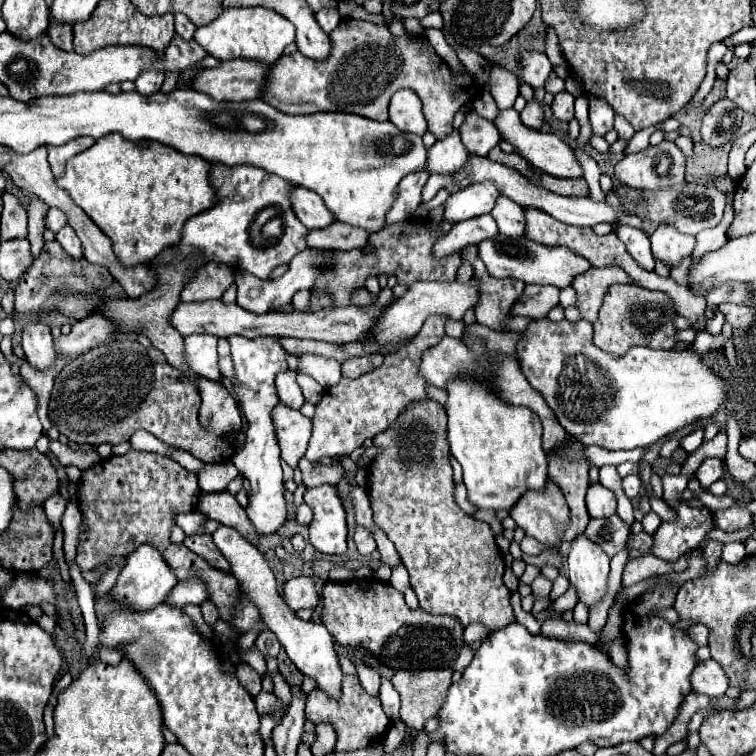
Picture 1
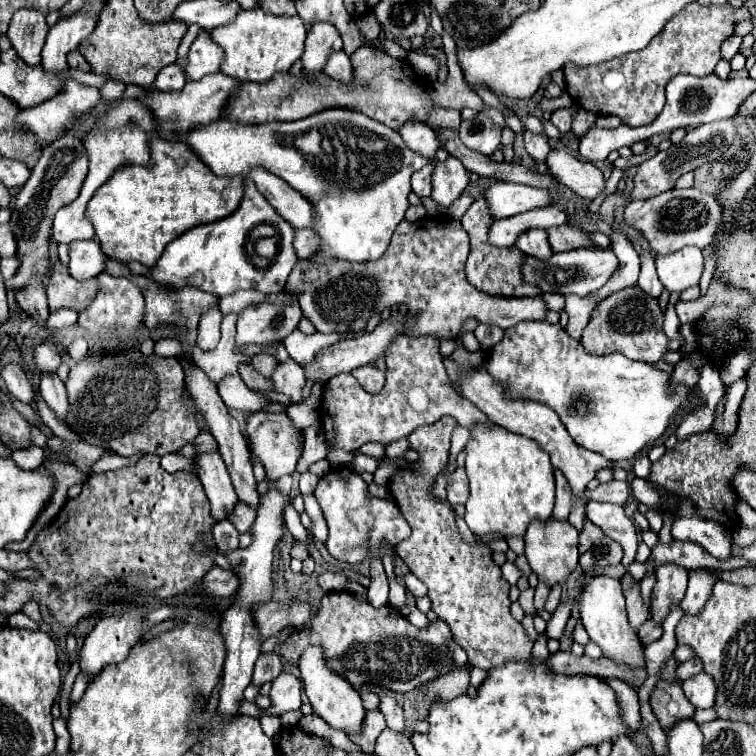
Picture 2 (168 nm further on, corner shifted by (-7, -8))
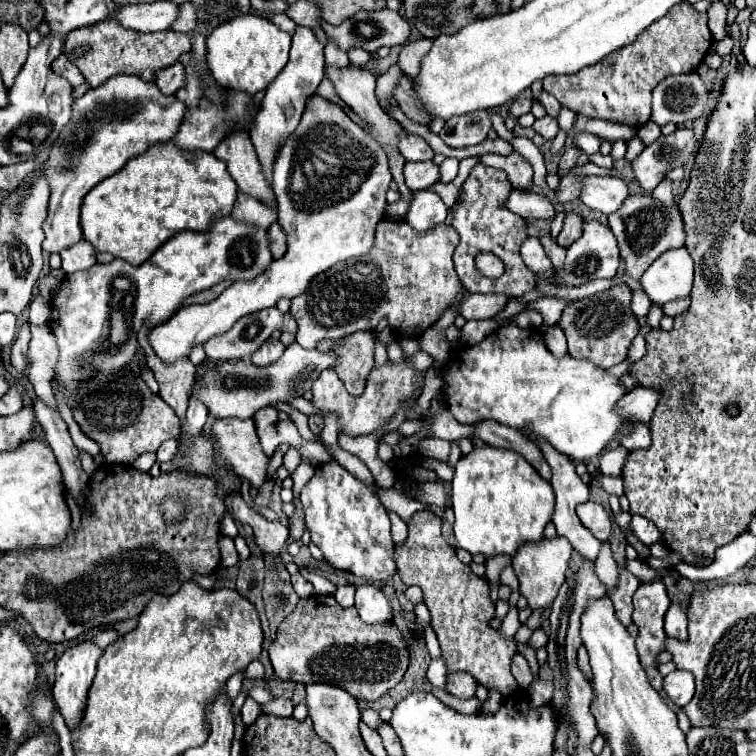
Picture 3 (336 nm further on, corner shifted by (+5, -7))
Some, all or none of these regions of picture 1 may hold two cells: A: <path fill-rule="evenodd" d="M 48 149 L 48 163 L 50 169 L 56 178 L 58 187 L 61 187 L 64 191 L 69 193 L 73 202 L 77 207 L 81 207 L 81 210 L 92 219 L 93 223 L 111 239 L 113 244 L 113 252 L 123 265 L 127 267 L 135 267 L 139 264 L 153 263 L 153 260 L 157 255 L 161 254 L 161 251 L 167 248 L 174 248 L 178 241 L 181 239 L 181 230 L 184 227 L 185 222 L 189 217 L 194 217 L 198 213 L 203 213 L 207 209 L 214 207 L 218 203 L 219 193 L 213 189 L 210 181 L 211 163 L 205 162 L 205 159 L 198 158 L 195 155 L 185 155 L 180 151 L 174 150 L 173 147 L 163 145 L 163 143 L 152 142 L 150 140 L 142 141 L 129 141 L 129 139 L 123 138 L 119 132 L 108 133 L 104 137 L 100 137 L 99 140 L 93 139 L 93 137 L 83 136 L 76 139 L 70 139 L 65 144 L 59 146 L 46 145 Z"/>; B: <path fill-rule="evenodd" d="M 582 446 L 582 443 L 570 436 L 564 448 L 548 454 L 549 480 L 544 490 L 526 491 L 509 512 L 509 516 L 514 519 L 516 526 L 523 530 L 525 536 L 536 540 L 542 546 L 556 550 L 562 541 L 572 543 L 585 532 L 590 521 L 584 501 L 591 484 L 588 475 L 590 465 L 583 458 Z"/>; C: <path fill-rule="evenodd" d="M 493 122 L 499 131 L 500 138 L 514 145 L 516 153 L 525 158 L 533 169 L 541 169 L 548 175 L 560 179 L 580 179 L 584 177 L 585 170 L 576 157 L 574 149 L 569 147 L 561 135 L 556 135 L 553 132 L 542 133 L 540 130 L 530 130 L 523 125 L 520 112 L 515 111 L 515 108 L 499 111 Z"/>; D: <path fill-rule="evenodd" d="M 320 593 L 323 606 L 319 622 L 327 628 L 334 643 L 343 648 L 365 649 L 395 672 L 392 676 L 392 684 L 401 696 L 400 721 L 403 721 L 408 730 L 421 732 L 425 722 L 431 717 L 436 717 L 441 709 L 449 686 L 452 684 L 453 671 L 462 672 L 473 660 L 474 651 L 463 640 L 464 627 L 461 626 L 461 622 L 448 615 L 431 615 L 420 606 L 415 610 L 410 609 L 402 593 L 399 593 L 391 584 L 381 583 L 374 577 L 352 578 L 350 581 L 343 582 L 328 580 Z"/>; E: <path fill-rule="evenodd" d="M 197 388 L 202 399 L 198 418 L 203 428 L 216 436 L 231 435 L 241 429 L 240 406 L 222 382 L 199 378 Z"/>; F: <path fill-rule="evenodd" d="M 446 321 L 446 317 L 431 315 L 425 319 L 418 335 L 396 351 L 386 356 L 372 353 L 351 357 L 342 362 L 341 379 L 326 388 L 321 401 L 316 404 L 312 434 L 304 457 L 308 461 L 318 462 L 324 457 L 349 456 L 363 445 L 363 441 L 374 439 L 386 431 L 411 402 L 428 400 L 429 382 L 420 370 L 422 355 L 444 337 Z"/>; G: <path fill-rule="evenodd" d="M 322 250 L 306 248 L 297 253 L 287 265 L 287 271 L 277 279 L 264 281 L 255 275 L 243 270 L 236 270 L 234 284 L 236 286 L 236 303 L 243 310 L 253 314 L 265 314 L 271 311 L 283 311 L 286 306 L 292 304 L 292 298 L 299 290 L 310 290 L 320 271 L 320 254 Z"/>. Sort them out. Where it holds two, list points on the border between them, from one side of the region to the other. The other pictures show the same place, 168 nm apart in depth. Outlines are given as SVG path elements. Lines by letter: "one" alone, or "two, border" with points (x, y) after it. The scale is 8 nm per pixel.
A: two, border (95, 140), (87, 149), (75, 154), (65, 164), (63, 174), (56, 178)
B: two, border (549, 480), (551, 479), (566, 495), (569, 522), (561, 536), (562, 540)
C: one
D: two, border (453, 670), (449, 667), (443, 667), (415, 670), (400, 669), (394, 671)
E: one
F: two, border (384, 356), (382, 362), (369, 372), (352, 378), (342, 376)
G: one

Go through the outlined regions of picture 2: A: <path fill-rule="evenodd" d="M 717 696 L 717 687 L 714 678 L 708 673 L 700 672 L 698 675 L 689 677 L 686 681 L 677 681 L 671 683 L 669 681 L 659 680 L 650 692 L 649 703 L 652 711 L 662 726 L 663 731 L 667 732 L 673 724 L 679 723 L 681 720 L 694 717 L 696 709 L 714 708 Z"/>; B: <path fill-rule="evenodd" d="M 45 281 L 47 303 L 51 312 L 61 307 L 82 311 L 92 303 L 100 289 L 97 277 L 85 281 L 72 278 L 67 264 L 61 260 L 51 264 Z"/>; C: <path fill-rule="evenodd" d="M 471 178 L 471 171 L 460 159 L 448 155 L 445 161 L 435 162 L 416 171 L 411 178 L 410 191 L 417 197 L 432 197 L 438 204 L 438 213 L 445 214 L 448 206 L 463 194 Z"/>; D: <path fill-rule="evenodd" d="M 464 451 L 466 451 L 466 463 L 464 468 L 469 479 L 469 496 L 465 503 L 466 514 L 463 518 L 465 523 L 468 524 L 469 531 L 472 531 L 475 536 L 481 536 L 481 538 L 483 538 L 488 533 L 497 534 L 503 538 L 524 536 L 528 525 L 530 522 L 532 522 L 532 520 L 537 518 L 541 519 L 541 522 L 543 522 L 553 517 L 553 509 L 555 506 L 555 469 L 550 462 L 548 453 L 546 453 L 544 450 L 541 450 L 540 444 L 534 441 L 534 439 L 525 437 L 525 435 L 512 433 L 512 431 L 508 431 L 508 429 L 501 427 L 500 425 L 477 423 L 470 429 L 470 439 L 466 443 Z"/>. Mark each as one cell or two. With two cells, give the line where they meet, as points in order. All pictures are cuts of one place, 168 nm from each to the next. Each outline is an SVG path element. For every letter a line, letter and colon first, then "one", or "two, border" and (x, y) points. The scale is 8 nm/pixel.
A: two, border (681, 682), (680, 686), (685, 697), (695, 709)
B: one
C: two, border (434, 161), (431, 172), (431, 196)
D: one

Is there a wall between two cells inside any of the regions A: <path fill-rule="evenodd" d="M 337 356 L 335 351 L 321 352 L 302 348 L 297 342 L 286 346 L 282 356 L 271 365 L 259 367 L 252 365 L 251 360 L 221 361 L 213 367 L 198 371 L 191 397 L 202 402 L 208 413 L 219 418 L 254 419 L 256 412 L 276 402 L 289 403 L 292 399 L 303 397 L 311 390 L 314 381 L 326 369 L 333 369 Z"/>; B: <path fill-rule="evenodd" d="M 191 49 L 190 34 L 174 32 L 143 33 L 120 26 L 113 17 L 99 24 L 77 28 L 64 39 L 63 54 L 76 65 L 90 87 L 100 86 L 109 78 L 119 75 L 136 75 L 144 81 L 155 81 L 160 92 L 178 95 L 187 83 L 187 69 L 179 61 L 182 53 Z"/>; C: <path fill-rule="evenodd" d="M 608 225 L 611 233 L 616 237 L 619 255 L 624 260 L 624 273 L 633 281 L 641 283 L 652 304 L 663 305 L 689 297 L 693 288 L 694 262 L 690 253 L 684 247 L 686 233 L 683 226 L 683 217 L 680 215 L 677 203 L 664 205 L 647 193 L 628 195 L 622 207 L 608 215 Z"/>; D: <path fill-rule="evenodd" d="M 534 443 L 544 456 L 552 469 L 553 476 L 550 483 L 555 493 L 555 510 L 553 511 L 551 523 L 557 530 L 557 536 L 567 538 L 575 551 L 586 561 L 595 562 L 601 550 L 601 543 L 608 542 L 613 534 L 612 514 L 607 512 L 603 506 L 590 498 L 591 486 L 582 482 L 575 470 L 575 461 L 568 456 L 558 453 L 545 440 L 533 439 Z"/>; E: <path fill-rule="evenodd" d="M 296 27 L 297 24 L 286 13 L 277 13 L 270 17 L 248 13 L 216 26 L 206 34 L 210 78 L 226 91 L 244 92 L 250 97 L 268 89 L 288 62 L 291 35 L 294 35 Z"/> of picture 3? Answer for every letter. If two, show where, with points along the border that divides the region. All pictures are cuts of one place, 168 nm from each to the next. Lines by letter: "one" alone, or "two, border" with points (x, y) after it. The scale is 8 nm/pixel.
A: one
B: two, border (179, 61), (162, 68), (155, 75), (155, 80)
C: two, border (683, 247), (676, 247), (663, 252), (643, 272), (639, 281)
D: two, border (590, 498), (575, 508), (575, 514), (579, 521), (600, 543)
E: two, border (267, 18), (279, 27), (290, 35)

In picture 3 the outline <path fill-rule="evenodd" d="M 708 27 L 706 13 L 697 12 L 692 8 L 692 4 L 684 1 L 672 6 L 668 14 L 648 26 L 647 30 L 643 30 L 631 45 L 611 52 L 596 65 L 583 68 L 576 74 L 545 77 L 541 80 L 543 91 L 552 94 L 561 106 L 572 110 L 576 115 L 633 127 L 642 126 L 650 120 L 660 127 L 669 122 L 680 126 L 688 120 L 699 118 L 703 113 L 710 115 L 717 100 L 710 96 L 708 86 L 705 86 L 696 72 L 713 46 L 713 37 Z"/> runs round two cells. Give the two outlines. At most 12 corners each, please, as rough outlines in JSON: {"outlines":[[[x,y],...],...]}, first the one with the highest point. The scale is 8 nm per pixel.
{"outlines":[[[684,1],[631,45],[543,91],[576,115],[642,126],[664,78],[713,46]],[[696,71],[664,78],[651,120],[680,126],[717,103]]]}

